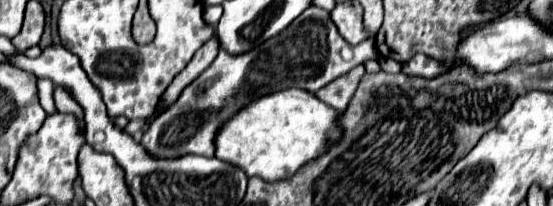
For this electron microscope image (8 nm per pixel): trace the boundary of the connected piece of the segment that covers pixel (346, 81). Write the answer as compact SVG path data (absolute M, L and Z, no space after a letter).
M357 65L349 73L337 77L337 81L325 85L325 89L319 89L317 97L343 113L349 107L349 101L353 99L353 93L357 91L357 85L361 83L363 75L365 75L365 65Z

